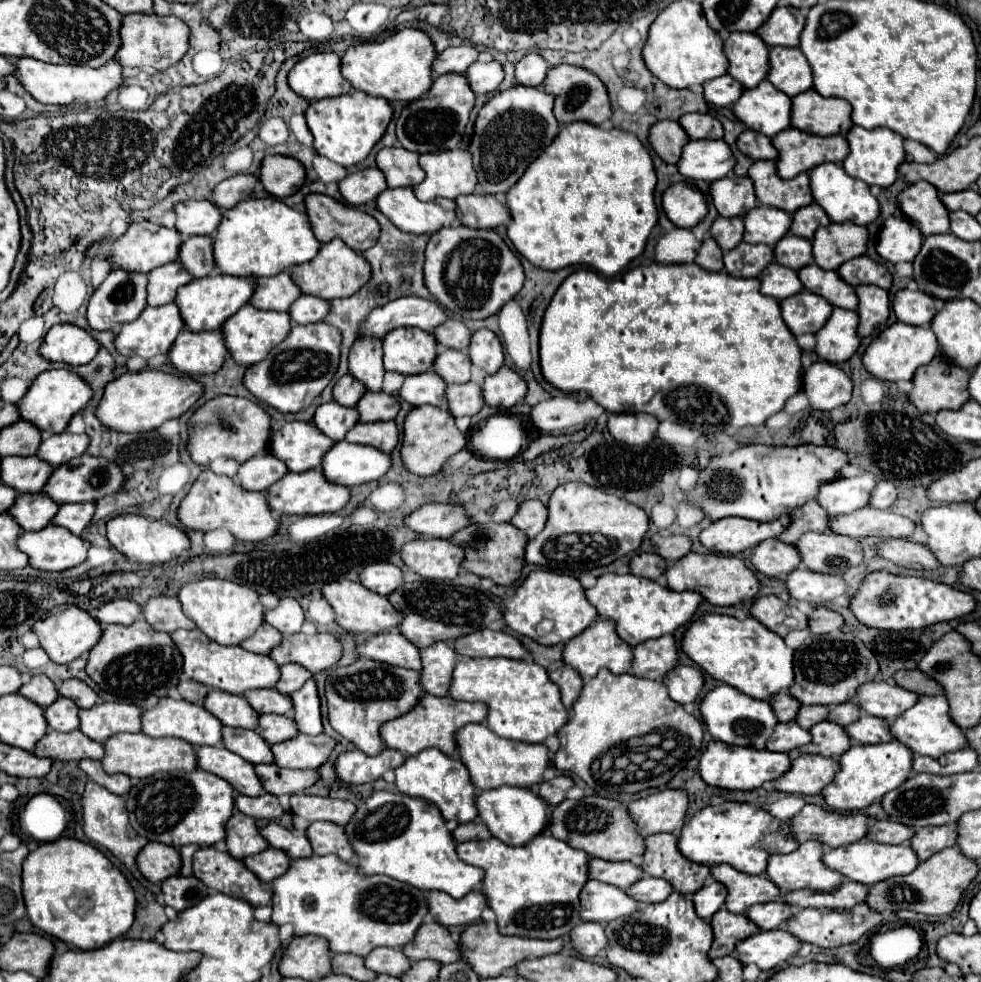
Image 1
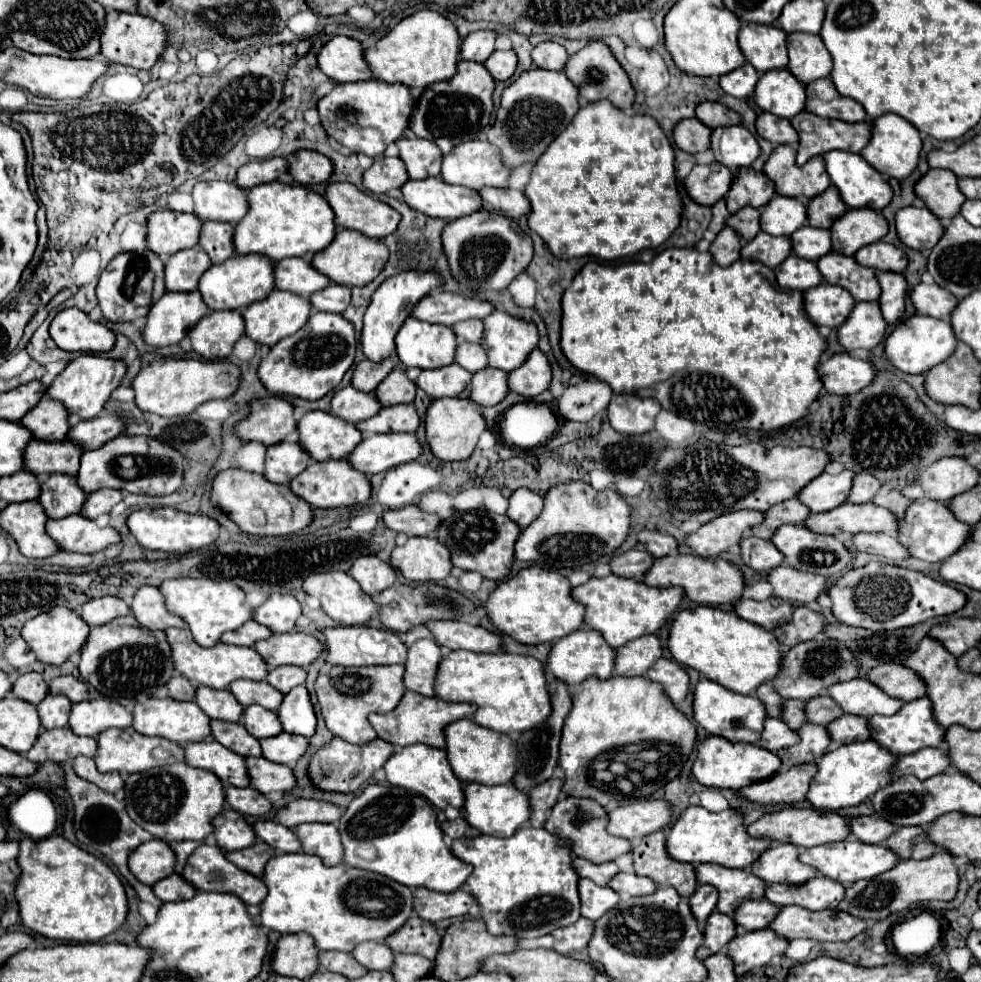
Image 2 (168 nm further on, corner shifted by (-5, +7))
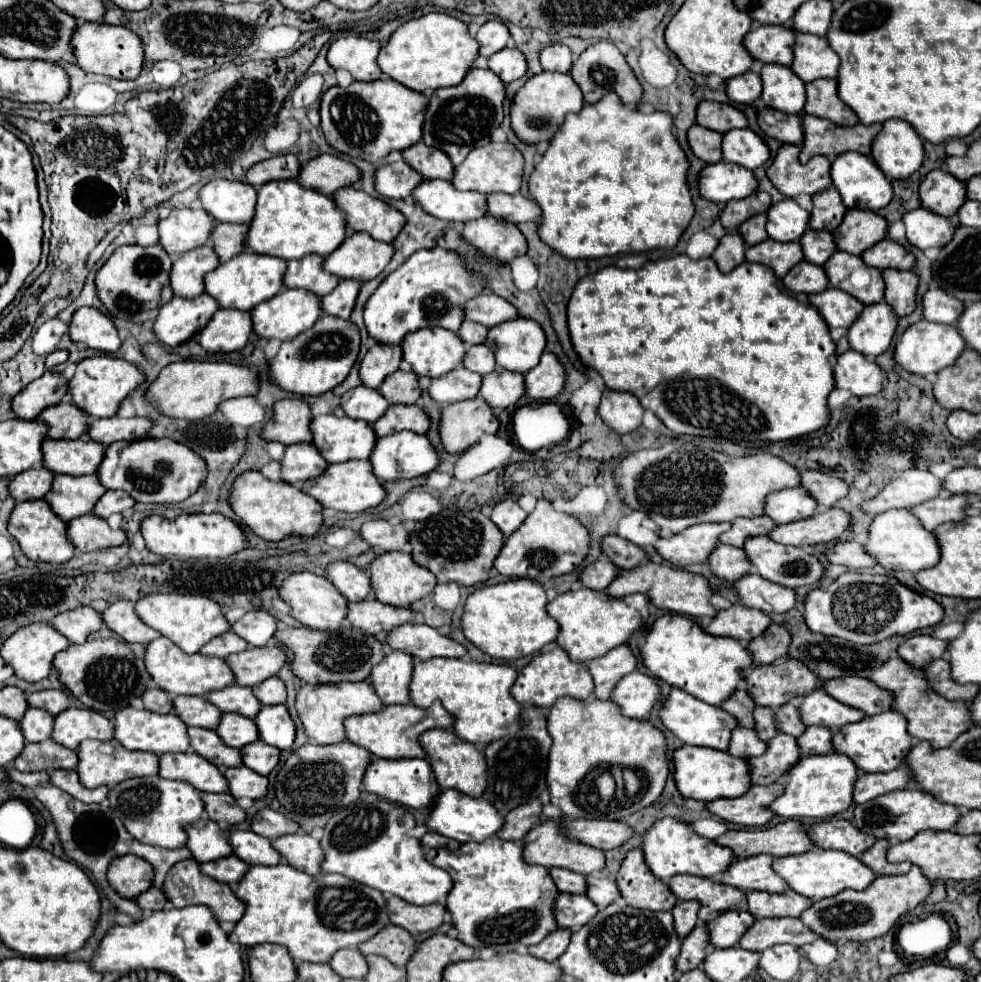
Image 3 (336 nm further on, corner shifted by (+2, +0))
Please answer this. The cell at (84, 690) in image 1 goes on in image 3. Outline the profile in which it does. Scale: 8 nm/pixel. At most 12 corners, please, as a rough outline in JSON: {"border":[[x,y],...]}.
{"border":[[62,690],[28,694],[28,706],[44,708],[52,716],[66,710]]}

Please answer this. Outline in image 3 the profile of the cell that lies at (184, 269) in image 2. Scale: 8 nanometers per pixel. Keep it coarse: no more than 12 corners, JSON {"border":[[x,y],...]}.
{"border":[[210,244],[174,260],[176,296],[204,292],[204,276],[220,264]]}

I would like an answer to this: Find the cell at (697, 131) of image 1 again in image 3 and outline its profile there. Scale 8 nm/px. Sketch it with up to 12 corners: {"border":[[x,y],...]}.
{"border":[[700,102],[696,122],[722,134],[748,128],[744,112],[722,102]]}

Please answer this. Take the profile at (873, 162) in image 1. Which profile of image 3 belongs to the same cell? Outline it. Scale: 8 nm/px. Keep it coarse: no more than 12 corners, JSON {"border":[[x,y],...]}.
{"border":[[886,120],[872,158],[888,178],[922,166],[924,144],[906,120]]}

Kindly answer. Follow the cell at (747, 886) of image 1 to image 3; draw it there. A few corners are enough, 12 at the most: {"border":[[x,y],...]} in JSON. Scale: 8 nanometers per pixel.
{"border":[[678,874],[666,884],[678,900],[700,902],[710,922],[746,910],[742,890],[710,878]]}

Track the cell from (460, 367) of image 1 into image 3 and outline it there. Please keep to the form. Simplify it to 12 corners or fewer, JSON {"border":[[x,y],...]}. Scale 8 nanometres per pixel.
{"border":[[490,346],[468,348],[464,366],[482,374],[494,372],[496,358]]}

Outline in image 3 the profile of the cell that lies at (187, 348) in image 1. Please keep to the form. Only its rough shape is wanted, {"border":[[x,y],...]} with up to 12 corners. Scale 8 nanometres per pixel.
{"border":[[220,308],[198,334],[212,352],[242,350],[252,314]]}

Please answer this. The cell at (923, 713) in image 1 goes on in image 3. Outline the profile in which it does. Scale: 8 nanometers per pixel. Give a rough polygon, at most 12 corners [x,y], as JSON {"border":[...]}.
{"border":[[888,710],[832,730],[834,752],[862,772],[902,764],[912,738]]}

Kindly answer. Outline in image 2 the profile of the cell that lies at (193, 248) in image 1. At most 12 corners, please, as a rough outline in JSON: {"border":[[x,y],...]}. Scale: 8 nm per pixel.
{"border":[[205,221],[199,245],[213,265],[233,255],[233,225]]}

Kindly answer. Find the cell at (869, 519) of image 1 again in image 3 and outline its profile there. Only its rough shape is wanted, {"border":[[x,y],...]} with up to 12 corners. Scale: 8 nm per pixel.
{"border":[[826,508],[780,524],[768,538],[786,546],[838,540],[850,516]]}

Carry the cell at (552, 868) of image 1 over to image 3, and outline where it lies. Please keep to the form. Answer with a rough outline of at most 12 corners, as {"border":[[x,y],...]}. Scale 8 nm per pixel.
{"border":[[520,844],[426,850],[458,940],[508,952],[556,930],[558,896]]}

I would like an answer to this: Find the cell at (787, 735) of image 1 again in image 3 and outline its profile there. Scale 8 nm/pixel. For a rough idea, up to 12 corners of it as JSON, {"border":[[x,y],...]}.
{"border":[[734,728],[728,752],[736,758],[760,756],[766,742],[754,730]]}

